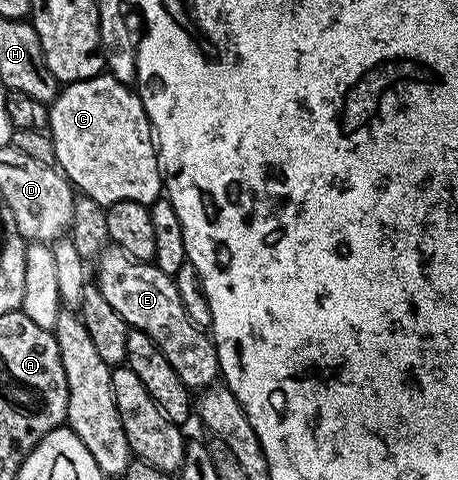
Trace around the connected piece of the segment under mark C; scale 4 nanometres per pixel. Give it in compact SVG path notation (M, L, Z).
M103 73L65 84L49 109L48 134L56 149L57 166L81 194L105 208L116 201L149 205L163 194L156 140L137 90Z

